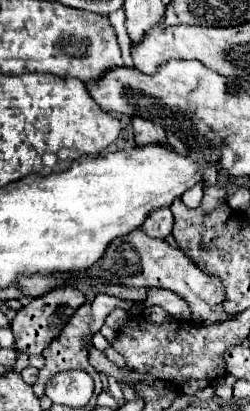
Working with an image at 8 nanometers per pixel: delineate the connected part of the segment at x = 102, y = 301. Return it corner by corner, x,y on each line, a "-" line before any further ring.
96,295
94,301
90,303
92,305
92,319
90,319
90,335
94,335
96,331
100,331
100,327
104,325
104,319
106,315
112,311
112,309
122,308
126,311
130,311
133,307
132,301
125,301
122,299
116,299
116,297
110,297
110,295

